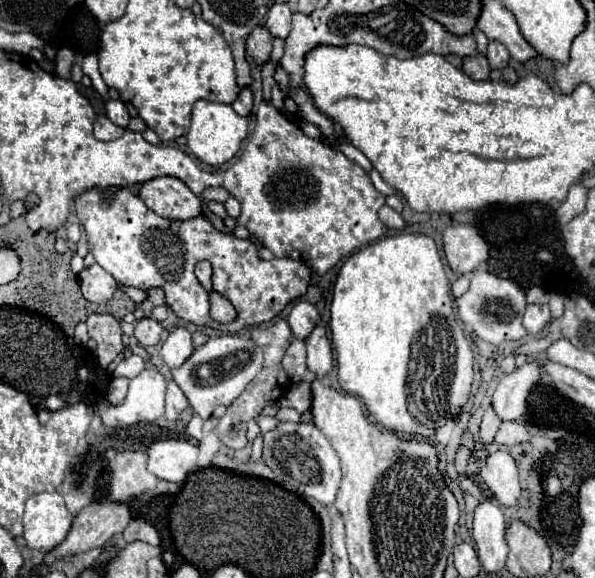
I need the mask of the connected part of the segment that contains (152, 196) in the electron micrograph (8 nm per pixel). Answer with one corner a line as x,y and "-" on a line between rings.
157,177
143,183
139,197
165,219
193,219
201,215
199,197
177,177

